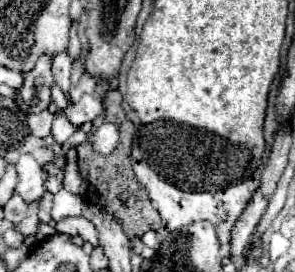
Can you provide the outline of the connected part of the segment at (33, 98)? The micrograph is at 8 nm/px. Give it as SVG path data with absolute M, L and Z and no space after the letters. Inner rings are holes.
M41 57L41 61L35 65L35 69L25 73L25 83L19 89L21 111L39 113L49 107L49 101L51 101L49 87L55 83L55 79L51 75L51 61L53 61L51 57Z

